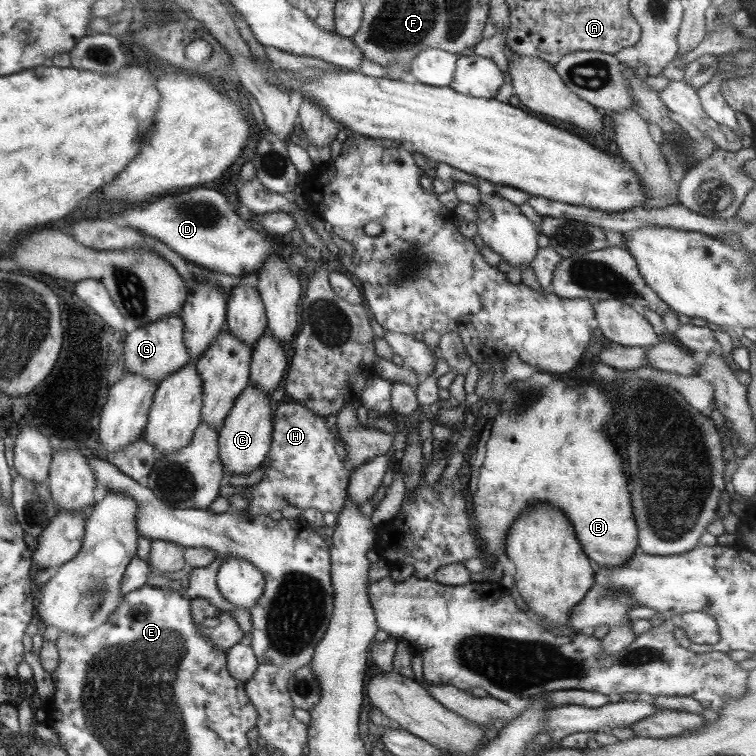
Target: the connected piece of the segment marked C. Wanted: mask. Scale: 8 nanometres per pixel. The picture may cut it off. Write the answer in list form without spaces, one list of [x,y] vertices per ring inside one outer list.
[[[252,383],[241,390],[234,399],[232,410],[218,429],[217,444],[221,466],[230,476],[250,474],[259,469],[265,460],[272,439],[273,406],[269,406],[269,396],[257,389]]]

